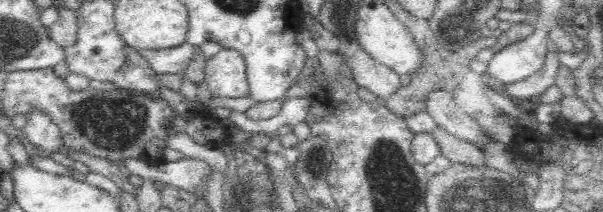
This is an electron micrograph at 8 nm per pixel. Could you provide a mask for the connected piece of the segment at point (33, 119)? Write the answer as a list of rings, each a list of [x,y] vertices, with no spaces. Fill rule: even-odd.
[[[36,108],[27,113],[27,123],[23,130],[31,140],[31,144],[54,153],[57,150],[59,140],[62,140],[58,125],[53,123],[47,114]]]

